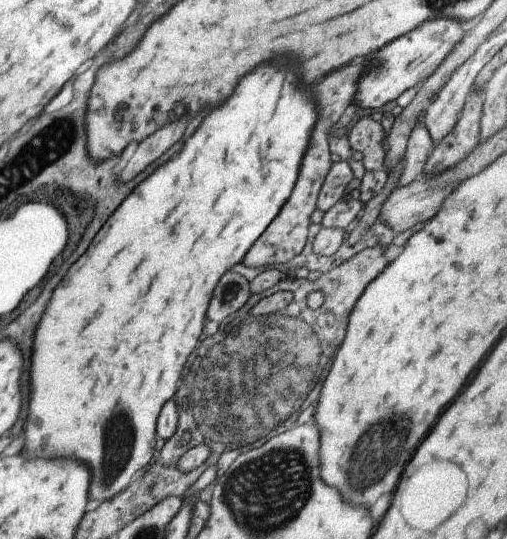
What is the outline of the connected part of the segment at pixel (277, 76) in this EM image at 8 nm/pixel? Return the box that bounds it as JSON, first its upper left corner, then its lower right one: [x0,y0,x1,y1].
[23,60,315,502]

